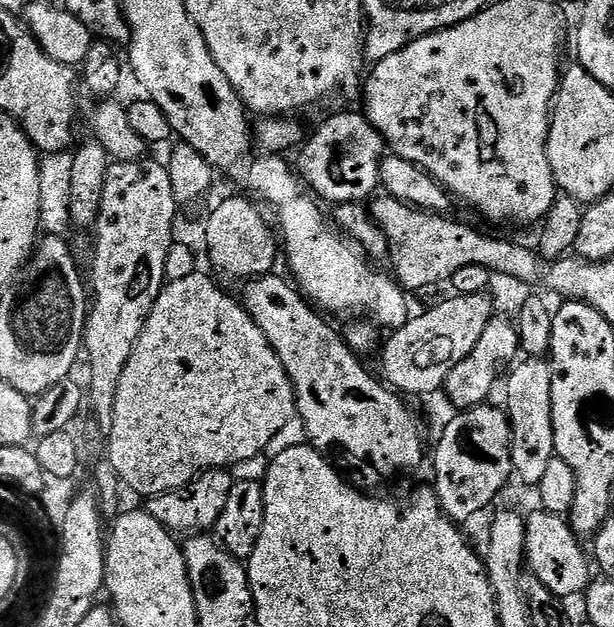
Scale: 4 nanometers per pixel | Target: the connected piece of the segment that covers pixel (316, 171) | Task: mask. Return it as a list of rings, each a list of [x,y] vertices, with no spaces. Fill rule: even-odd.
[[[363,112],[336,113],[333,117],[326,118],[313,133],[311,130],[307,134],[306,140],[299,146],[299,153],[299,180],[307,188],[309,185],[324,201],[333,201],[336,205],[348,207],[353,203],[367,202],[380,189],[380,168],[382,167],[382,159],[386,155],[386,146],[384,137],[368,122],[368,118],[364,116]]]

